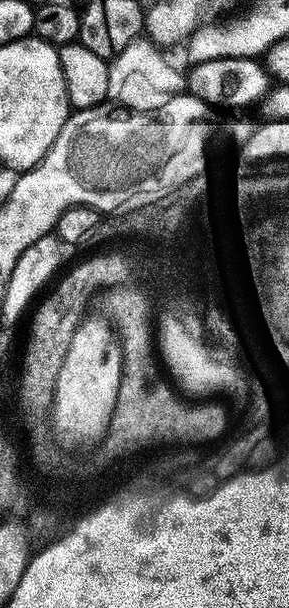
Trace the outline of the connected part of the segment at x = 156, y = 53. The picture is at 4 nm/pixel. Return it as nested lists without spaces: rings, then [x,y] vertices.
[[[137,38],[109,62],[108,90],[112,99],[117,98],[118,105],[124,109],[135,111],[154,111],[167,104],[167,100],[173,96],[184,93],[187,88],[186,75],[182,74],[171,64],[169,64],[164,54],[152,41],[145,38]]]

